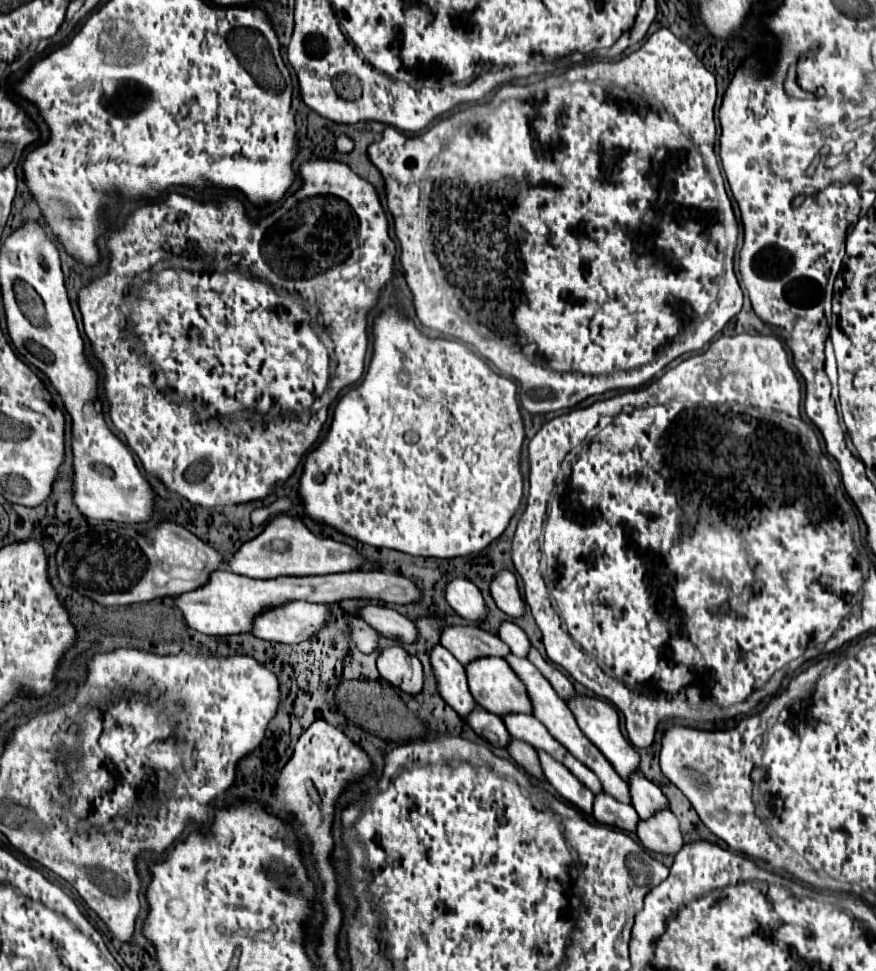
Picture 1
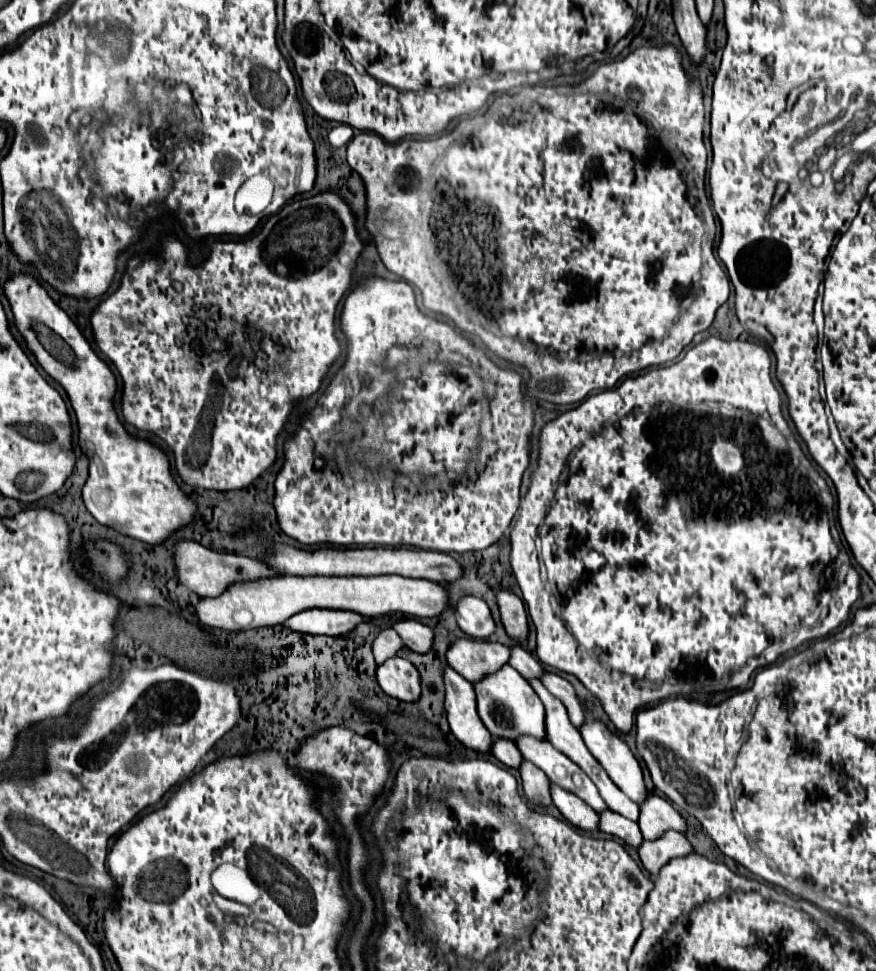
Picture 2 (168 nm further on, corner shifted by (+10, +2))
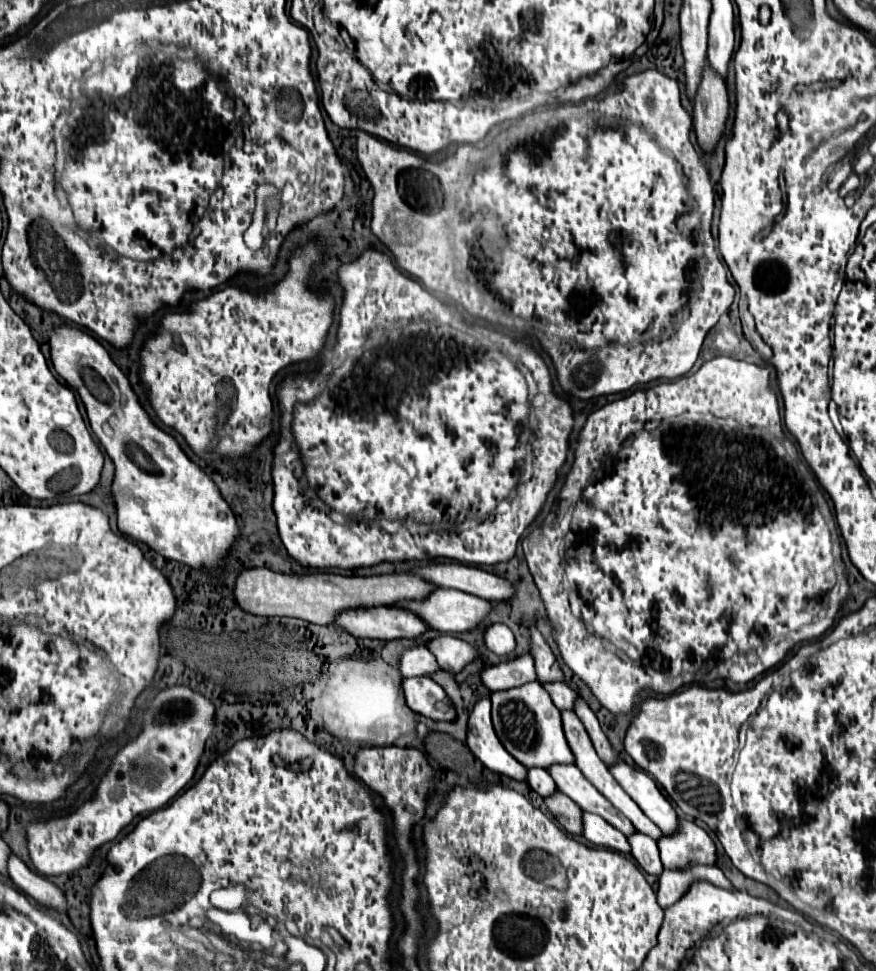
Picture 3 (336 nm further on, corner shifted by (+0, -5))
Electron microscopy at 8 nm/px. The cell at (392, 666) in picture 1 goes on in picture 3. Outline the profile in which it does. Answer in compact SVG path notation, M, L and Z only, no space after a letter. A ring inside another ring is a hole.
M430 677L404 679L404 695L406 695L408 707L428 719L434 719L434 721L456 719L456 709L450 697Z

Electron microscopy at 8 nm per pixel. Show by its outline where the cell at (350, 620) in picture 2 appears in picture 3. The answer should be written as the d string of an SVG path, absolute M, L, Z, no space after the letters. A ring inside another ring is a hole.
M374 607L374 609L352 609L344 611L336 621L336 627L346 629L354 637L368 637L368 639L416 639L424 635L428 629L432 629L420 615L412 613L410 609L402 607Z

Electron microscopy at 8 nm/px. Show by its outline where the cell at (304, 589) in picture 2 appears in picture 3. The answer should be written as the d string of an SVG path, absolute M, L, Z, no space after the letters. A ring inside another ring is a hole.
M436 589L424 601L402 601L396 607L418 611L440 633L472 631L492 613L490 601L456 589Z

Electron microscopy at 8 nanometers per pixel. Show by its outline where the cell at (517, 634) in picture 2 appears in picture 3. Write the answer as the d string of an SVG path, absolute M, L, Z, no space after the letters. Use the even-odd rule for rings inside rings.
M532 629L532 655L536 659L536 673L538 673L540 683L564 681L564 673L552 653L552 649L548 647L548 643L544 641L544 637L540 635L538 629Z

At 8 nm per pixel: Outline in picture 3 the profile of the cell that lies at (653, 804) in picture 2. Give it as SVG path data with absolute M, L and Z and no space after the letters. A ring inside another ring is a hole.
M682 821L680 831L658 841L666 869L688 869L690 865L716 865L716 845L704 829L692 821Z

